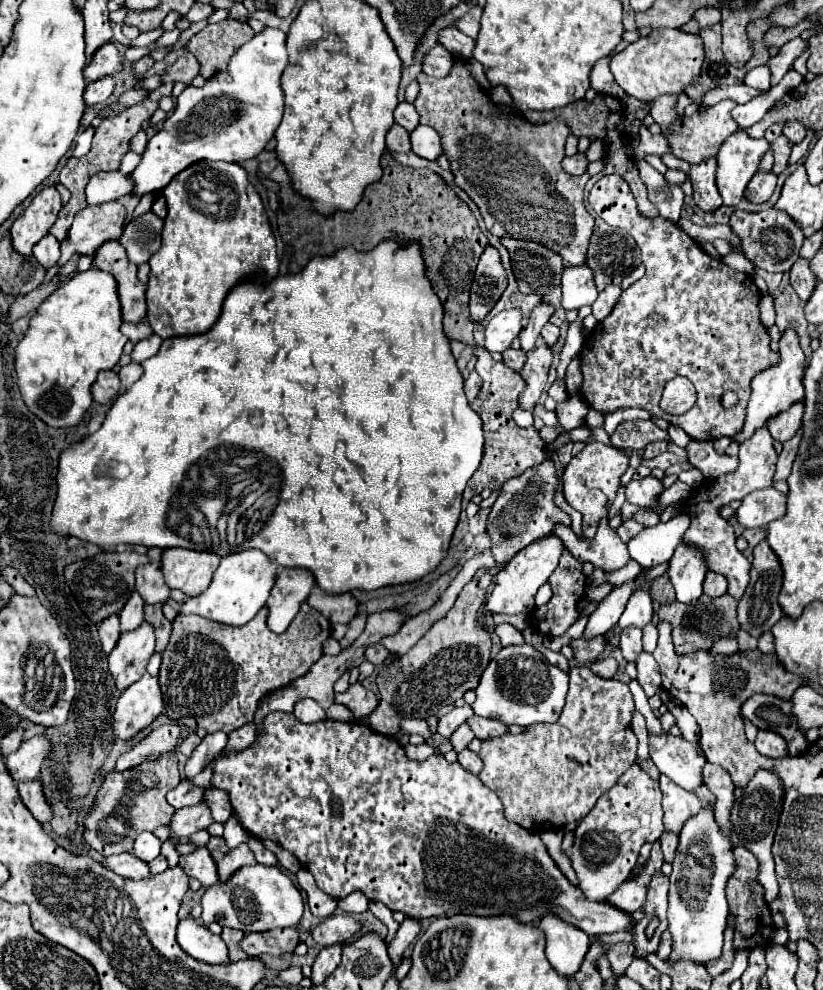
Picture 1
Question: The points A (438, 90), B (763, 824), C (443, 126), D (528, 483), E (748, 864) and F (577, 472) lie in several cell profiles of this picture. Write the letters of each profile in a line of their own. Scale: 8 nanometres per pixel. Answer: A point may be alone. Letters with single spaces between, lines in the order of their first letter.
A C
B
D
E
F

